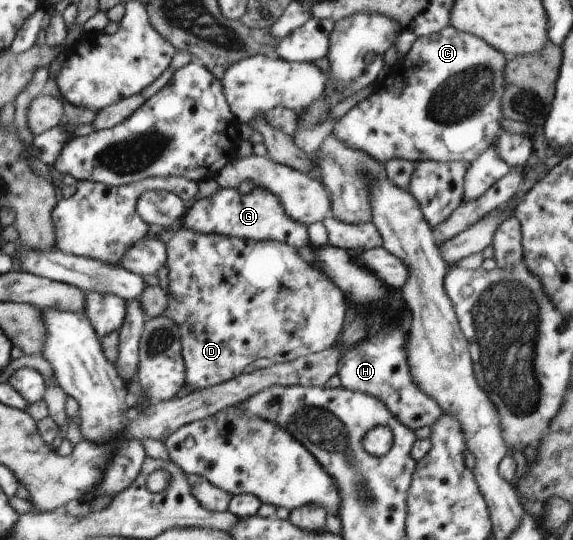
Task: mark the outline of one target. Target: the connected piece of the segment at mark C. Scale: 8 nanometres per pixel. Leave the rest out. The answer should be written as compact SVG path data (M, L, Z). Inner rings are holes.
M452 25L446 26L442 31L427 36L420 36L415 40L408 53L403 58L400 58L394 66L390 67L388 77L378 84L374 92L366 100L360 102L342 116L341 121L334 126L332 135L347 143L351 148L358 148L370 154L380 163L386 163L394 158L407 159L414 163L424 160L434 160L437 162L474 161L483 151L486 151L495 143L497 137L503 131L501 128L501 99L506 87L504 71L509 58L505 56L505 53L495 50L481 37L460 31Z

